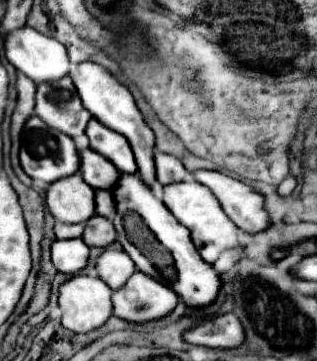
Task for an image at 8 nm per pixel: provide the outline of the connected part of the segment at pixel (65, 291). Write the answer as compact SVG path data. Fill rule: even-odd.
M85 274L73 276L59 286L59 306L65 306L61 324L77 334L105 324L113 312L113 290L99 278Z

